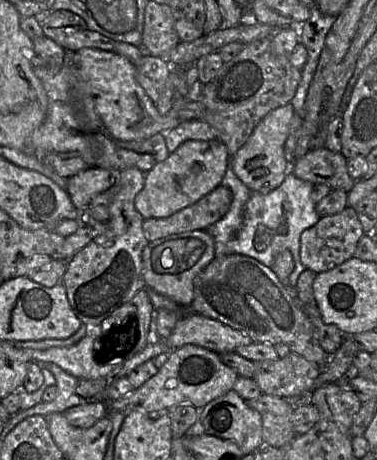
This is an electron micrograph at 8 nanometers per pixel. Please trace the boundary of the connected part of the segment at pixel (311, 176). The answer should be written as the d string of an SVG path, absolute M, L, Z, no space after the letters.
M326 147L311 149L291 167L293 174L313 185L325 184L332 190L348 193L355 184L349 175L348 159L341 152L333 152Z

